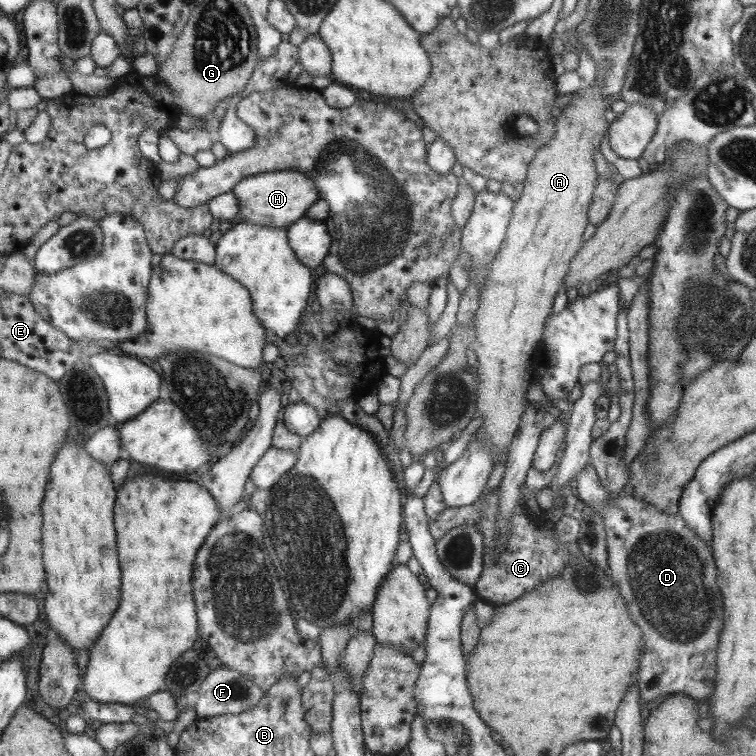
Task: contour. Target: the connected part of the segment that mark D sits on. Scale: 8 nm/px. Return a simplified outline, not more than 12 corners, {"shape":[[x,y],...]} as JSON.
{"shape":[[589,464],[611,574],[645,630],[641,706],[709,700],[724,608],[679,513],[610,495]]}

